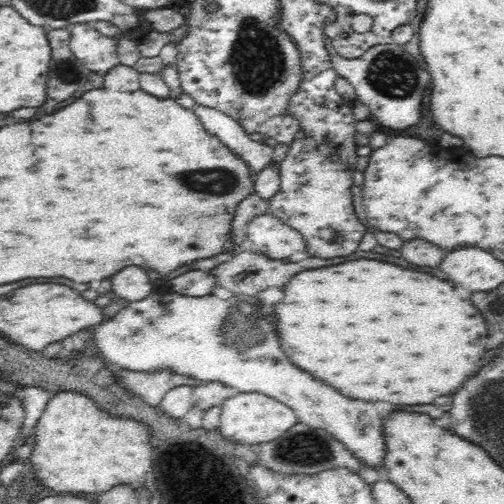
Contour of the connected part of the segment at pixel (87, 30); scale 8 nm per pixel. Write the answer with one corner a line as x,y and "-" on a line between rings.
75,22
70,26
69,47
88,70
105,74
110,68
120,63
116,51
115,37
106,36
92,24

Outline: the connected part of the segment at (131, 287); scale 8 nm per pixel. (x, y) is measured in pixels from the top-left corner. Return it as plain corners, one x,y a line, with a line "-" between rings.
130,264
114,276
116,294
130,302
143,300
154,289
152,276
140,264

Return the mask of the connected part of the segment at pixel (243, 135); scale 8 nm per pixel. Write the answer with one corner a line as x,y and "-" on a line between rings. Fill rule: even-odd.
198,105
193,109
202,116
206,128
219,138
238,160
245,163
249,179
255,184
260,172
272,162
273,148
250,138
250,132
226,113

